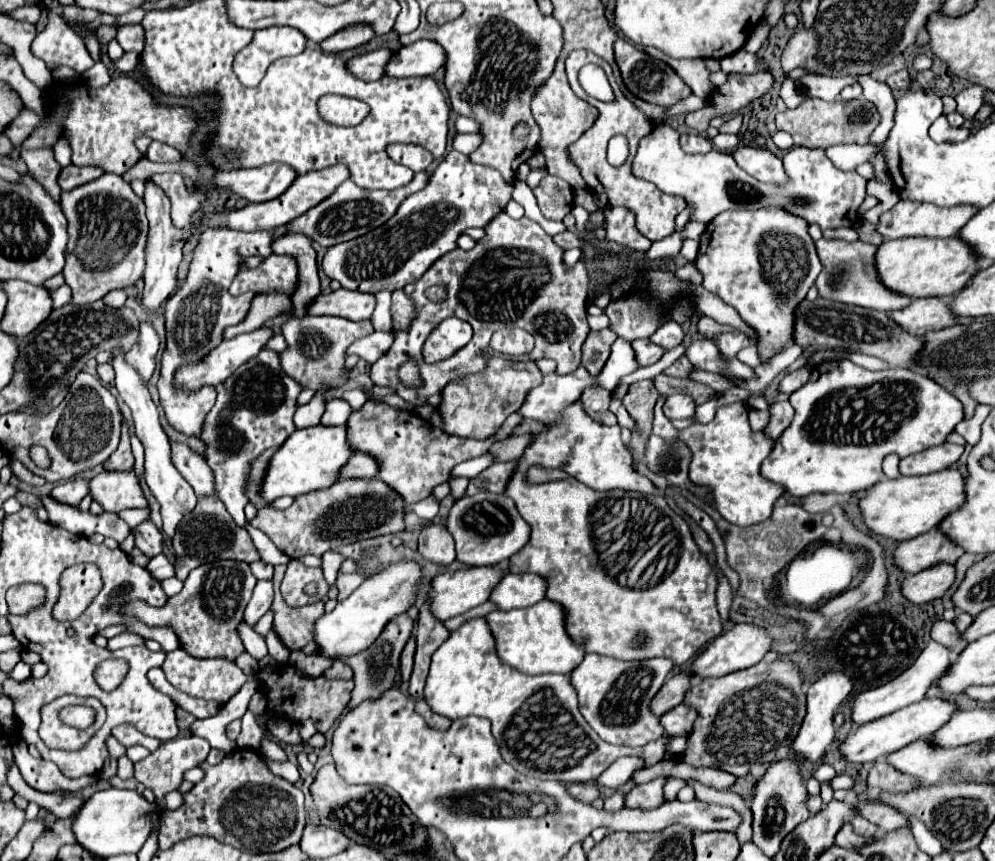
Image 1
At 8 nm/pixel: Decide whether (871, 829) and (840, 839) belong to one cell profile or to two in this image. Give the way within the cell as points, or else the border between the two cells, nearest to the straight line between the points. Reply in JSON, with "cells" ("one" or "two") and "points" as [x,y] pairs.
{"cells":"two","points":[[850,821],[850,823],[853,825],[854,831],[857,834],[859,834],[859,836],[864,836],[865,838],[870,839]]}

